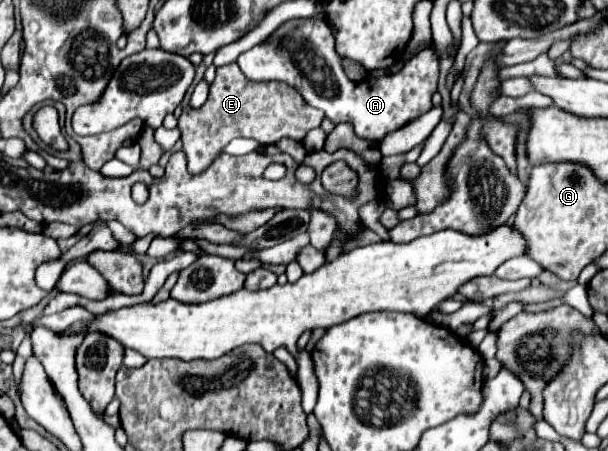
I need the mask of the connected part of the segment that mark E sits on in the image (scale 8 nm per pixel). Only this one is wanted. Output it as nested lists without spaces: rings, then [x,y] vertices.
[[[232,62],[216,70],[210,96],[200,108],[186,106],[182,110],[178,130],[182,132],[180,140],[182,152],[188,160],[188,170],[190,174],[200,174],[210,168],[214,158],[218,158],[234,138],[254,138],[260,144],[272,144],[284,136],[304,140],[312,128],[320,126],[322,118],[322,110],[308,106],[296,88],[284,82],[252,82],[242,74],[236,62]]]

